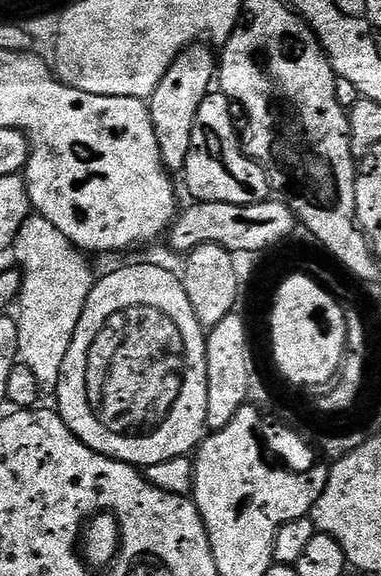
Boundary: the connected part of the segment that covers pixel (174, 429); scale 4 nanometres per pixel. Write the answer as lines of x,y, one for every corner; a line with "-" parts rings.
127,265
124,269
115,269
112,273
107,273
104,277
100,276
96,280
95,285
91,288
89,299
83,308
81,319
77,323
77,331
71,340
69,351
65,355
65,363
61,367
61,375
59,376
59,384
57,386
57,394
59,393
59,405
57,404
57,412
68,427
73,431
73,435
77,439
81,439
93,451
97,451
106,457
112,457
118,461
124,461
136,467
146,467
153,463
165,463
165,459
177,459
178,457
185,457
194,454
198,450
201,442
204,440
205,434
208,432
207,428
207,404
209,403
209,387
207,386
207,339
205,336
204,326
200,325
197,315
193,311
193,307
189,303
189,295
185,295
183,290
182,280
178,276
175,277
167,269
162,269
159,265

